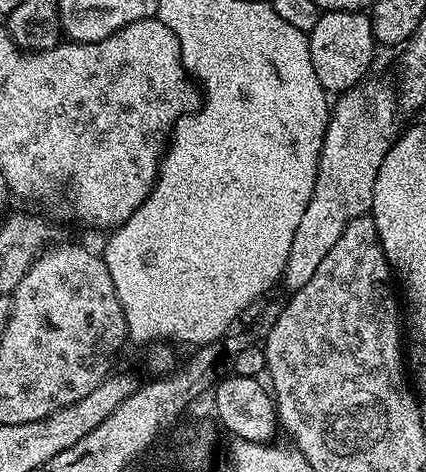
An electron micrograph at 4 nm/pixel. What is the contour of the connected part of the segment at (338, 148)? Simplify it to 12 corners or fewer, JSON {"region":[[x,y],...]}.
{"region":[[365,78],[331,105],[314,191],[281,276],[306,286],[371,211],[398,135],[397,89]]}

